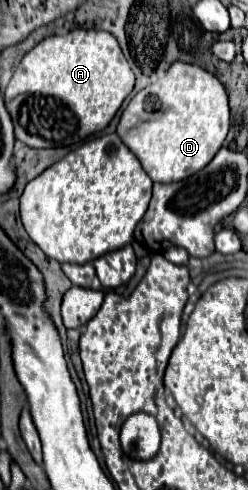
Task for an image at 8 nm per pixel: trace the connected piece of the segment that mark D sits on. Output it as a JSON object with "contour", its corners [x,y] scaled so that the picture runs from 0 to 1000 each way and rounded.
{"contour":[[[702,127],[677,151],[573,180],[500,220],[476,278],[548,314],[621,371],[718,371],[815,347],[895,302],[927,261],[927,220],[903,171],[806,135]]]}

